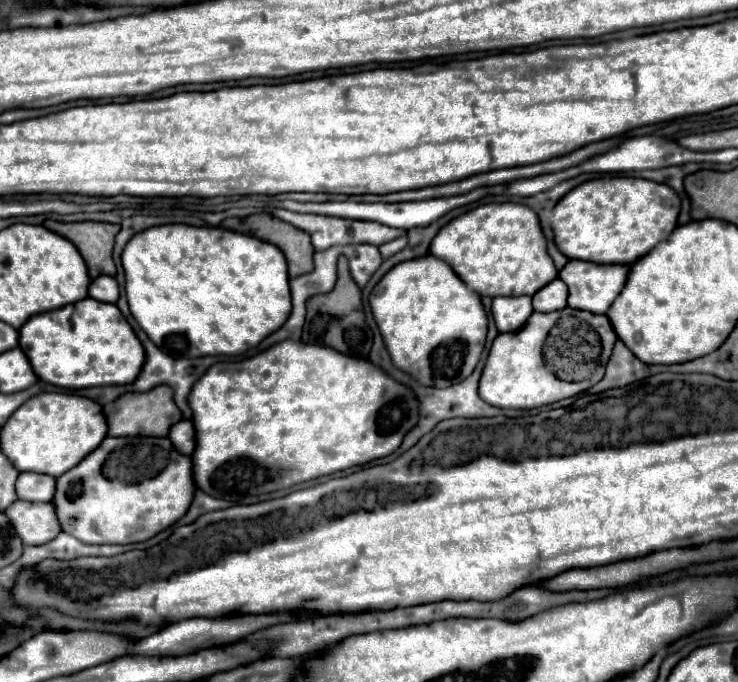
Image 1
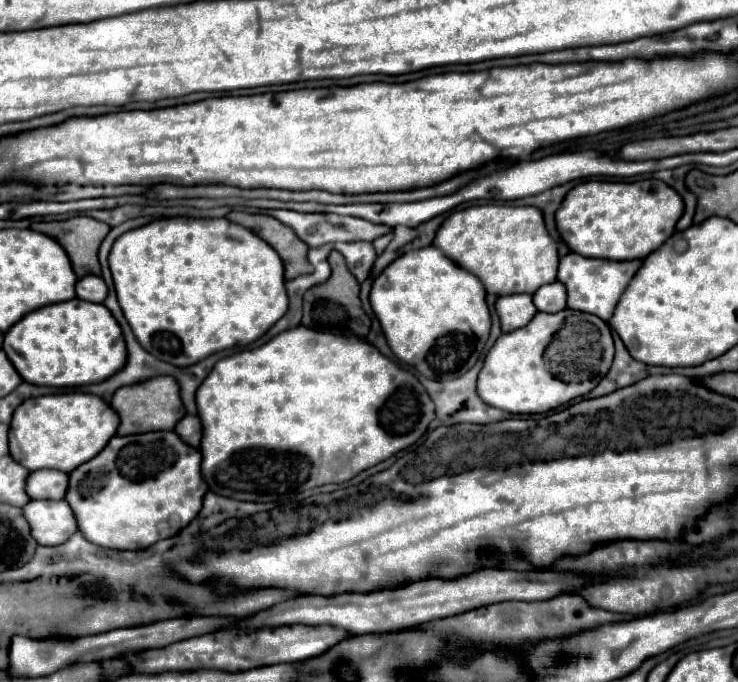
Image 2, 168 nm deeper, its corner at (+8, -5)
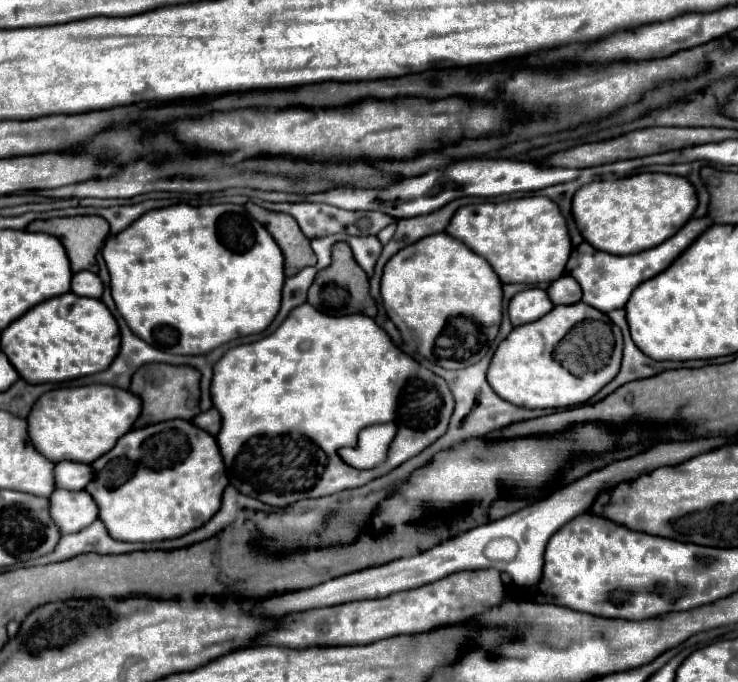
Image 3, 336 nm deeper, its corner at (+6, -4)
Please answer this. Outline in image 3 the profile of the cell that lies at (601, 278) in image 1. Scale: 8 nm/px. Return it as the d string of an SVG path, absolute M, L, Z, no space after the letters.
M702 217L702 219L690 219L676 235L672 235L668 241L664 241L658 247L652 247L648 251L636 253L636 255L626 255L626 257L618 257L618 255L610 255L604 251L596 251L592 245L588 243L580 243L566 265L566 273L572 275L580 287L582 287L582 303L596 307L602 313L610 313L614 309L622 309L630 297L630 293L634 291L634 287L654 275L658 275L660 271L664 271L674 259L676 255L680 255L706 227L710 227L710 219Z

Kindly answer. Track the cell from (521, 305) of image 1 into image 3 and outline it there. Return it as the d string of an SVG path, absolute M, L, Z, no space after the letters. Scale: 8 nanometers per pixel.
M532 287L532 289L524 289L524 291L516 293L510 299L508 315L510 315L512 325L518 327L518 325L524 325L524 323L532 323L534 319L540 319L552 307L554 305L550 303L546 291L538 289L538 287Z

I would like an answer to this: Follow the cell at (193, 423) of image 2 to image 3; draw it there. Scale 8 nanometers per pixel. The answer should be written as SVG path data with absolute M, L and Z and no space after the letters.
M212 407L210 411L206 413L200 413L192 419L192 423L198 427L198 429L204 429L206 433L210 435L216 435L218 429L220 429L220 417L218 417L218 411Z

